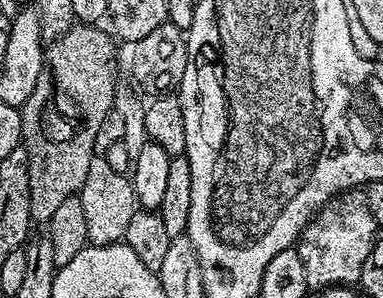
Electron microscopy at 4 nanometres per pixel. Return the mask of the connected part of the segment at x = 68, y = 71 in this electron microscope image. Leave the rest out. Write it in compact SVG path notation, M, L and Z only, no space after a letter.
M73 25L69 31L51 40L44 49L44 64L42 65L42 73L38 73L38 85L34 85L34 93L30 93L30 97L24 102L24 106L20 108L20 116L22 117L22 146L26 154L28 154L28 172L30 173L30 181L28 182L30 185L30 213L32 214L33 220L50 220L62 201L65 201L71 195L79 196L82 185L86 181L86 172L90 170L90 161L98 151L96 145L98 125L102 125L106 113L110 113L114 109L116 89L118 86L118 80L116 80L115 47L117 44L114 42L113 36L109 34L107 30L104 32L102 28L103 26L100 25Z

